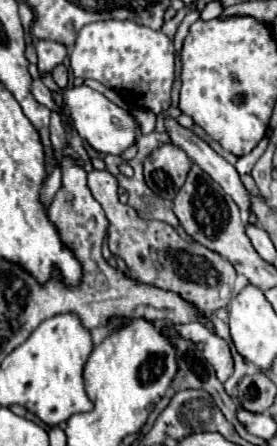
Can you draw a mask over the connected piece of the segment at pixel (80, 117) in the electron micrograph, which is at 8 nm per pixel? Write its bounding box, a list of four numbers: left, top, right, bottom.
[64,86,142,156]

